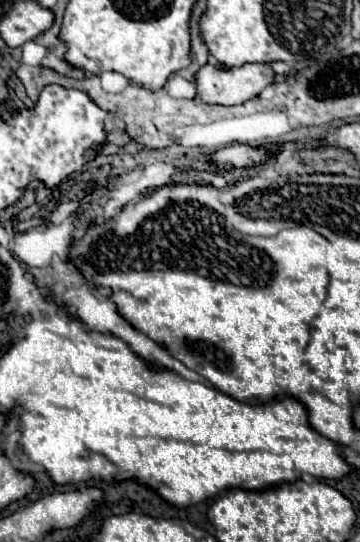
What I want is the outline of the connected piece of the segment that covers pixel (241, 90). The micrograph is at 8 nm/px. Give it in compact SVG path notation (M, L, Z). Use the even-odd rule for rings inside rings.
M210 62L196 74L198 98L208 104L242 104L256 98L276 78L270 64L244 64L240 68L224 68Z

